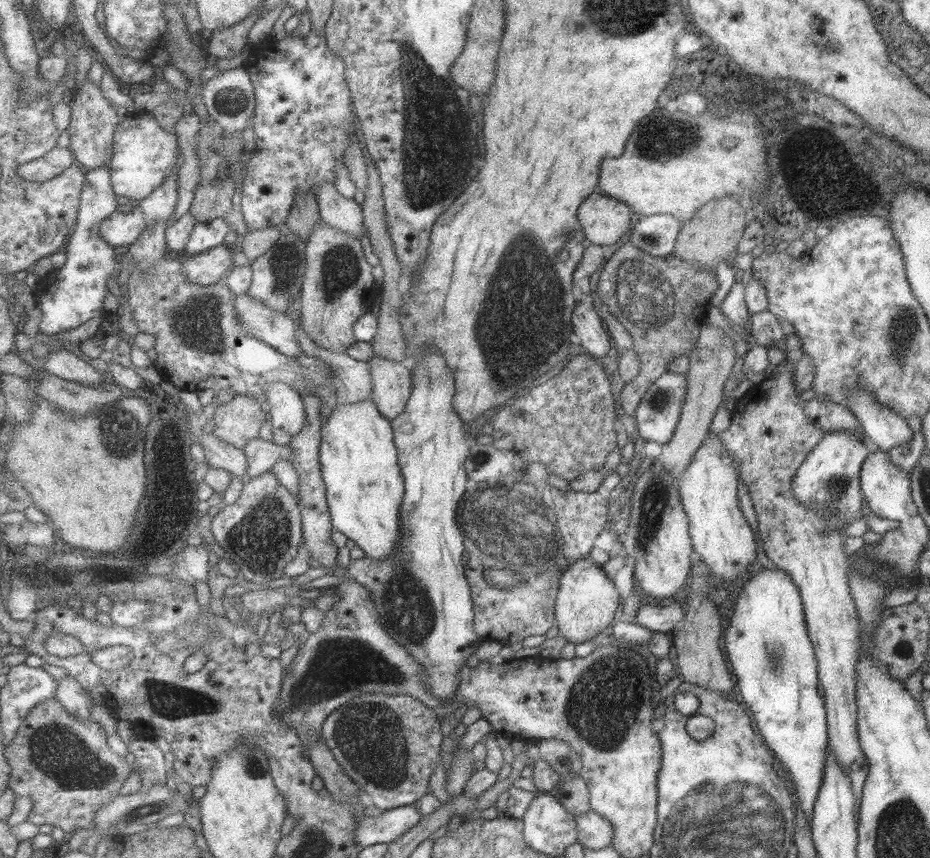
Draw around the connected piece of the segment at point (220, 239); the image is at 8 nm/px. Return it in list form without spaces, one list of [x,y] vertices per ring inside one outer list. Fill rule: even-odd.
[[[216,218],[210,222],[200,222],[186,248],[189,255],[210,252],[217,246],[226,244],[226,236],[232,232],[230,224],[224,218]]]

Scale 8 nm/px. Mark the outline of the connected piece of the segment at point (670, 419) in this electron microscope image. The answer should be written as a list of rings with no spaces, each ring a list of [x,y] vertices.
[[[662,374],[645,392],[634,414],[638,434],[646,441],[666,444],[678,424],[686,393],[687,374]]]

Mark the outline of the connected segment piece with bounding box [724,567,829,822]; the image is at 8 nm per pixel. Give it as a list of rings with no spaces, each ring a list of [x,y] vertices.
[[[762,568],[753,574],[737,594],[730,624],[724,634],[724,644],[730,660],[730,668],[738,680],[742,700],[748,704],[758,732],[771,750],[780,758],[782,769],[788,770],[795,784],[794,793],[799,796],[807,819],[811,820],[818,789],[820,788],[826,749],[827,708],[825,699],[818,692],[819,670],[815,650],[808,635],[803,600],[792,577],[780,568]]]

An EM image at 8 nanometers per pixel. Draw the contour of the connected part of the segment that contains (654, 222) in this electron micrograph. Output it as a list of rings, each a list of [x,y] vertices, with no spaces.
[[[671,214],[639,216],[639,222],[631,234],[630,242],[652,256],[673,253],[683,221]]]

